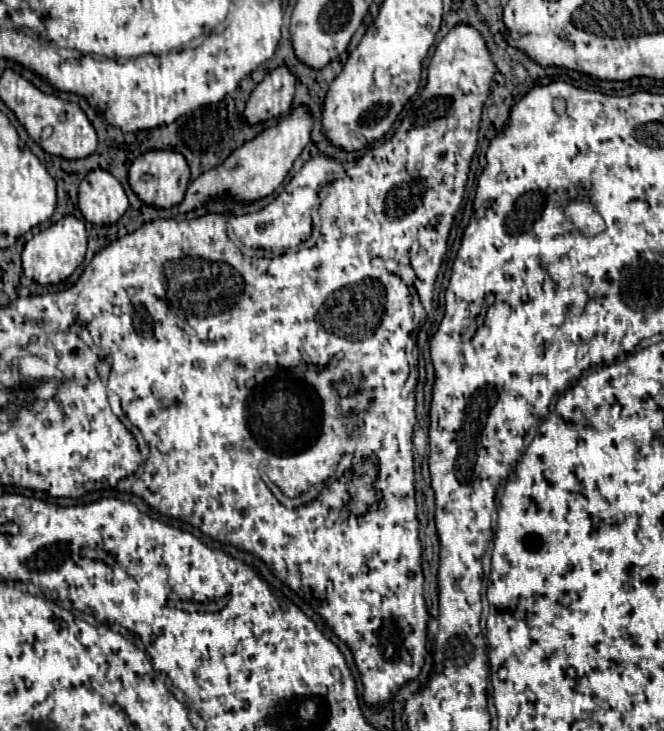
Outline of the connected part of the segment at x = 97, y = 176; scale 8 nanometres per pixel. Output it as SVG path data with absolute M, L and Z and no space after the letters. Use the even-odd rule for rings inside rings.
M105 170L89 172L79 186L79 208L93 224L115 224L127 210L127 194L119 180Z

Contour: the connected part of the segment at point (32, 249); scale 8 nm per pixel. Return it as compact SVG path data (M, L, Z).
M65 216L59 222L51 224L47 230L35 234L23 248L21 258L23 258L23 272L27 278L47 286L47 284L57 284L73 274L73 270L83 262L87 250L87 232L85 224L77 220L75 216Z

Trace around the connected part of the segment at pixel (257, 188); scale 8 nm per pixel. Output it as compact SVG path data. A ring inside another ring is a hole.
M303 104L295 106L287 116L279 118L275 126L265 128L253 140L249 140L241 148L237 148L219 168L205 172L203 176L199 176L199 180L193 180L187 188L183 202L179 204L179 212L185 214L185 212L205 204L211 196L219 196L225 192L231 192L237 200L243 200L243 202L253 202L253 200L269 196L275 188L279 188L279 184L289 174L295 158L309 144L311 130L313 130L313 116L311 116L309 108Z

